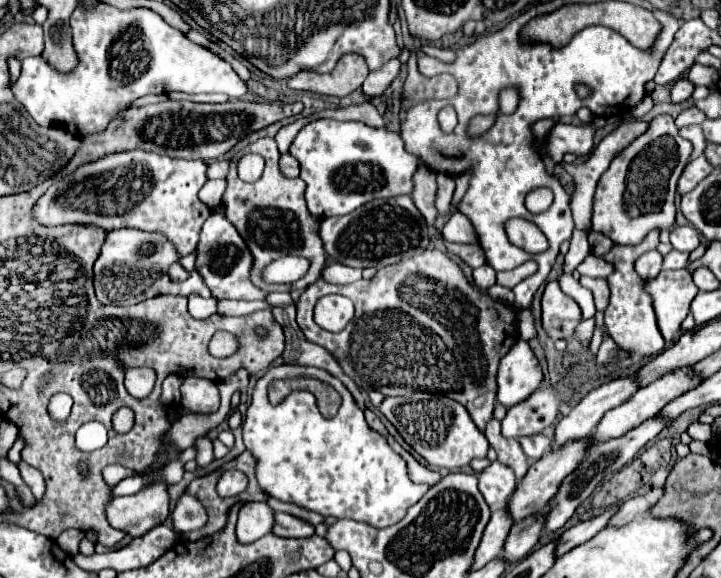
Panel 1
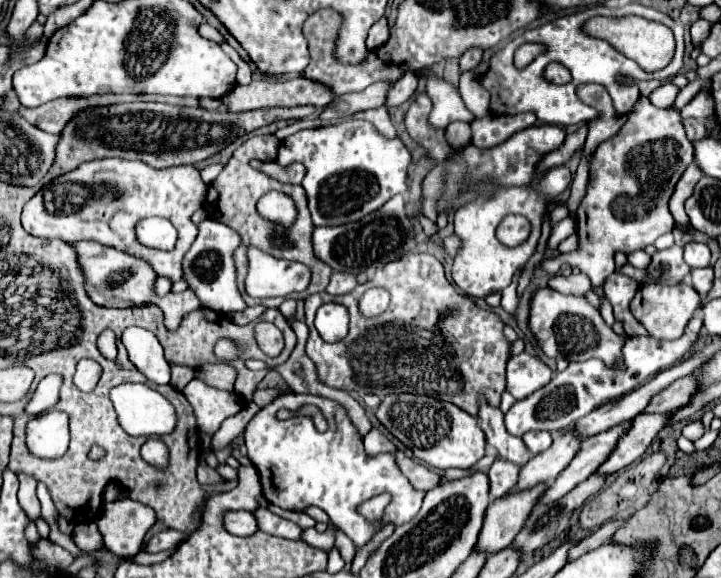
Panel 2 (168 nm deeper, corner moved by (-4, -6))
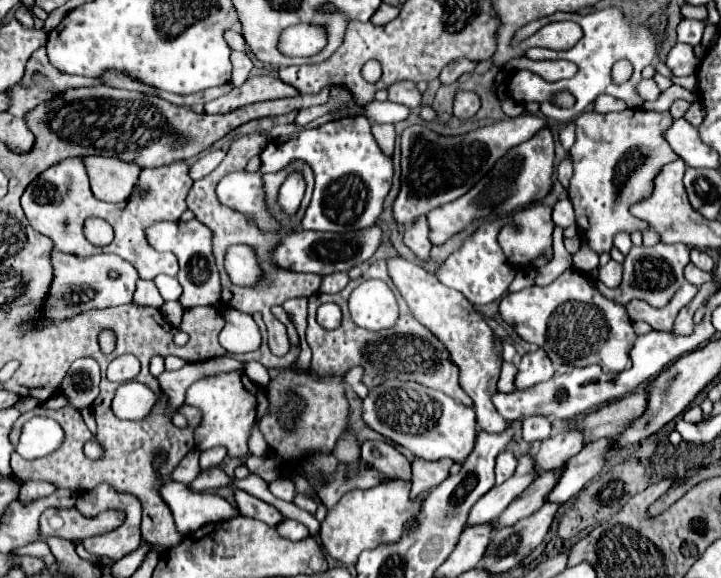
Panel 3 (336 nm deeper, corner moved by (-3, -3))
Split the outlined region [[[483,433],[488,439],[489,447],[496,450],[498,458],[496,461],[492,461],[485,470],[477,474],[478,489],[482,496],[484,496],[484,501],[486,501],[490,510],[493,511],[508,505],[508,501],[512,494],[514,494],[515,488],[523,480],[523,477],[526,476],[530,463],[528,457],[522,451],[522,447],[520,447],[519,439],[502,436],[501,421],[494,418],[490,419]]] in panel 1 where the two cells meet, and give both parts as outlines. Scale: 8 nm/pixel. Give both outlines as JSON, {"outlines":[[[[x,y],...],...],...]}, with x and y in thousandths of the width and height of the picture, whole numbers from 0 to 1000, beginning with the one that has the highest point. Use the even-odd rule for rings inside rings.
{"outlines":[[[[680,725],[670,746],[677,760],[678,773],[685,775],[689,796],[709,810],[714,820],[714,830],[720,837],[734,813],[734,794],[721,773],[720,760],[702,758],[695,749],[695,728]]],[[[689,794],[662,820],[663,846],[681,884],[705,874],[718,836],[709,810]]]]}

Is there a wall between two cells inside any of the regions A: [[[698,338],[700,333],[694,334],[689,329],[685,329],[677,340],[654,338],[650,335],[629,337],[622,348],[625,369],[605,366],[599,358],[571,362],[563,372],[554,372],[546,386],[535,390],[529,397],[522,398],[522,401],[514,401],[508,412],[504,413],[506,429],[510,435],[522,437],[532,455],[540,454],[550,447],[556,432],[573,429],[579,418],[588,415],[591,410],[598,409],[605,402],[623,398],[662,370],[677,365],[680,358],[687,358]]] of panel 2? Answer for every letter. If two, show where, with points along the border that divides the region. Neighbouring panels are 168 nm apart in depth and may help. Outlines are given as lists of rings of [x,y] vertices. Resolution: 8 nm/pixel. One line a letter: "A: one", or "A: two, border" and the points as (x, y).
A: two, border (553, 434), (546, 430), (532, 430), (521, 436)

